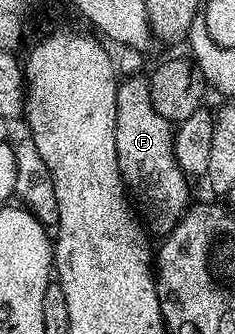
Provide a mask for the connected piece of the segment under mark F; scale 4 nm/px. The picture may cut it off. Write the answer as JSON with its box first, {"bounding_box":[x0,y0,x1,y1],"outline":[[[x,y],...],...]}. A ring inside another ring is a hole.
{"bounding_box":[114,73,190,237],"outline":[[[140,73],[121,78],[116,88],[114,129],[114,145],[118,145],[118,169],[143,226],[157,237],[171,233],[190,206],[190,179],[175,159],[173,134],[173,124],[159,115],[150,101],[147,78]]]}

